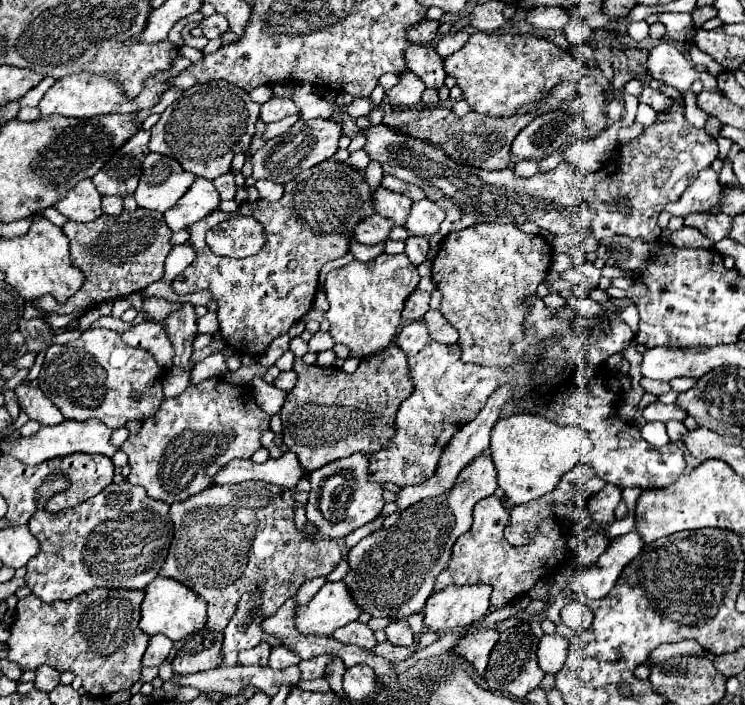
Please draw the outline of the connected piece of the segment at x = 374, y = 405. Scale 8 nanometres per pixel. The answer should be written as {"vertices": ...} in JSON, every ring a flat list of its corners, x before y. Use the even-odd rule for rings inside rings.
{"vertices":[[388,346,382,352,362,358,360,366,354,374,346,374,344,370,338,370,336,366,332,366,332,368,320,368,316,364,308,366,302,358,294,360,294,372,298,372,298,382,288,392,286,402,280,410,282,438,284,438,284,444,288,446,288,450,298,454,300,464,310,472,328,462,348,458,354,452,374,454,376,450,384,448,386,442,394,434,394,420,396,420,398,406,406,398,402,394,402,388,406,388,406,390,414,388,414,382,410,378,408,360,398,346]]}

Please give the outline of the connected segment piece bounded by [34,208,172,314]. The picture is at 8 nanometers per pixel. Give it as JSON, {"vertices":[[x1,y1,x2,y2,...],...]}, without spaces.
{"vertices":[[138,208,134,212,124,210,118,216,102,214,94,222,86,224,66,222,62,230,70,238,72,262,84,272,86,282,64,306,54,302,54,298,40,298,40,302,34,302,44,312,72,314,78,312,80,308,82,310,98,308,98,304,106,300,140,292,148,284,164,276,164,260,172,250,170,242,172,230,166,226,162,212,152,212,144,208]]}

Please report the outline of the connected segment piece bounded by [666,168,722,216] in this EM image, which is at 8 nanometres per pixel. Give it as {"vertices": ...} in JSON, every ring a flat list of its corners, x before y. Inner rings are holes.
{"vertices":[[706,168,698,174,696,182,692,182,692,186,688,186,688,190,680,196,680,200,672,202,666,206,666,210,672,216,688,216,694,212,706,212,708,208,712,208,718,198,720,198,720,182,718,182,718,174,712,168]]}

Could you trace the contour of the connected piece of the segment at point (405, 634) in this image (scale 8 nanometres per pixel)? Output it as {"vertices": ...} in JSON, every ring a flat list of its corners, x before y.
{"vertices":[[398,620,398,622,390,624,386,628,386,634,388,634,388,642,394,646,412,646,412,642,414,642,412,630,406,620]]}

